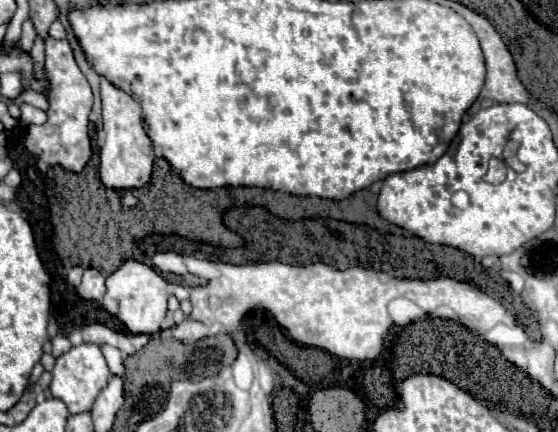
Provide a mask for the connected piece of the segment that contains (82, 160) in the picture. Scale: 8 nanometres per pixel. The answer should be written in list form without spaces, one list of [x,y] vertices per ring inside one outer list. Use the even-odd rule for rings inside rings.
[[[52,37],[46,39],[46,75],[48,75],[46,95],[50,101],[50,109],[46,111],[48,121],[44,125],[26,125],[26,149],[36,157],[36,165],[40,169],[60,165],[66,171],[80,173],[92,155],[92,145],[90,145],[90,137],[88,137],[88,115],[92,111],[92,91],[90,91],[86,77],[82,75],[82,71],[78,69],[76,61],[74,61],[68,41],[56,41]]]

